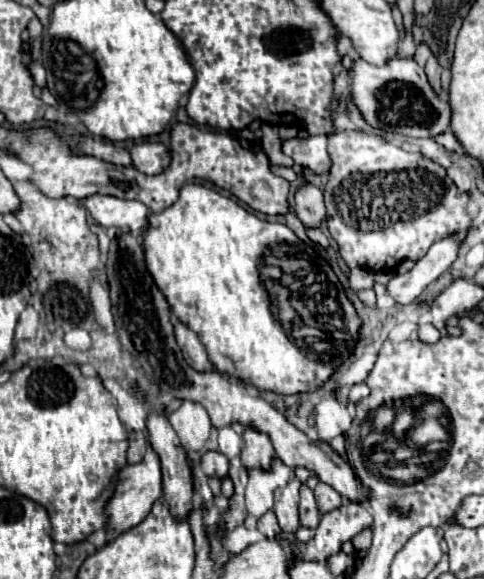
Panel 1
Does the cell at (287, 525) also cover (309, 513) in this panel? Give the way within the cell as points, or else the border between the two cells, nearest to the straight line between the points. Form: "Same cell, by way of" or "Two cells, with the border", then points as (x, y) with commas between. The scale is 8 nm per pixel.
Two cells, with the border (301, 526), (298, 505), (300, 502), (300, 489), (302, 483)

